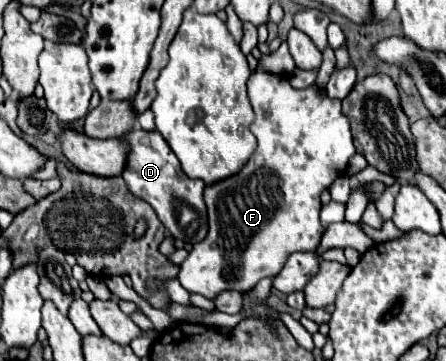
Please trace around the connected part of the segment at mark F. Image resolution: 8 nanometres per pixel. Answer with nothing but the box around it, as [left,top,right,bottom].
[178,71,356,299]

